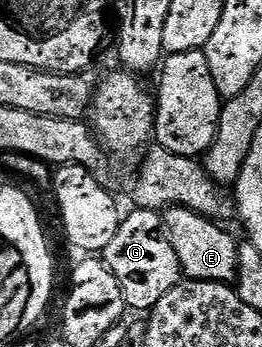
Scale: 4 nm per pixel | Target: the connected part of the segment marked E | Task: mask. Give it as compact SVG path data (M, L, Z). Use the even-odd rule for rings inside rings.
M167 207L161 212L162 220L168 233L168 241L172 241L172 249L176 249L176 257L182 266L185 278L196 281L212 281L213 283L233 284L238 278L238 245L239 240L233 239L226 231L221 231L219 224L212 219L205 219L203 215L197 215L183 207Z

